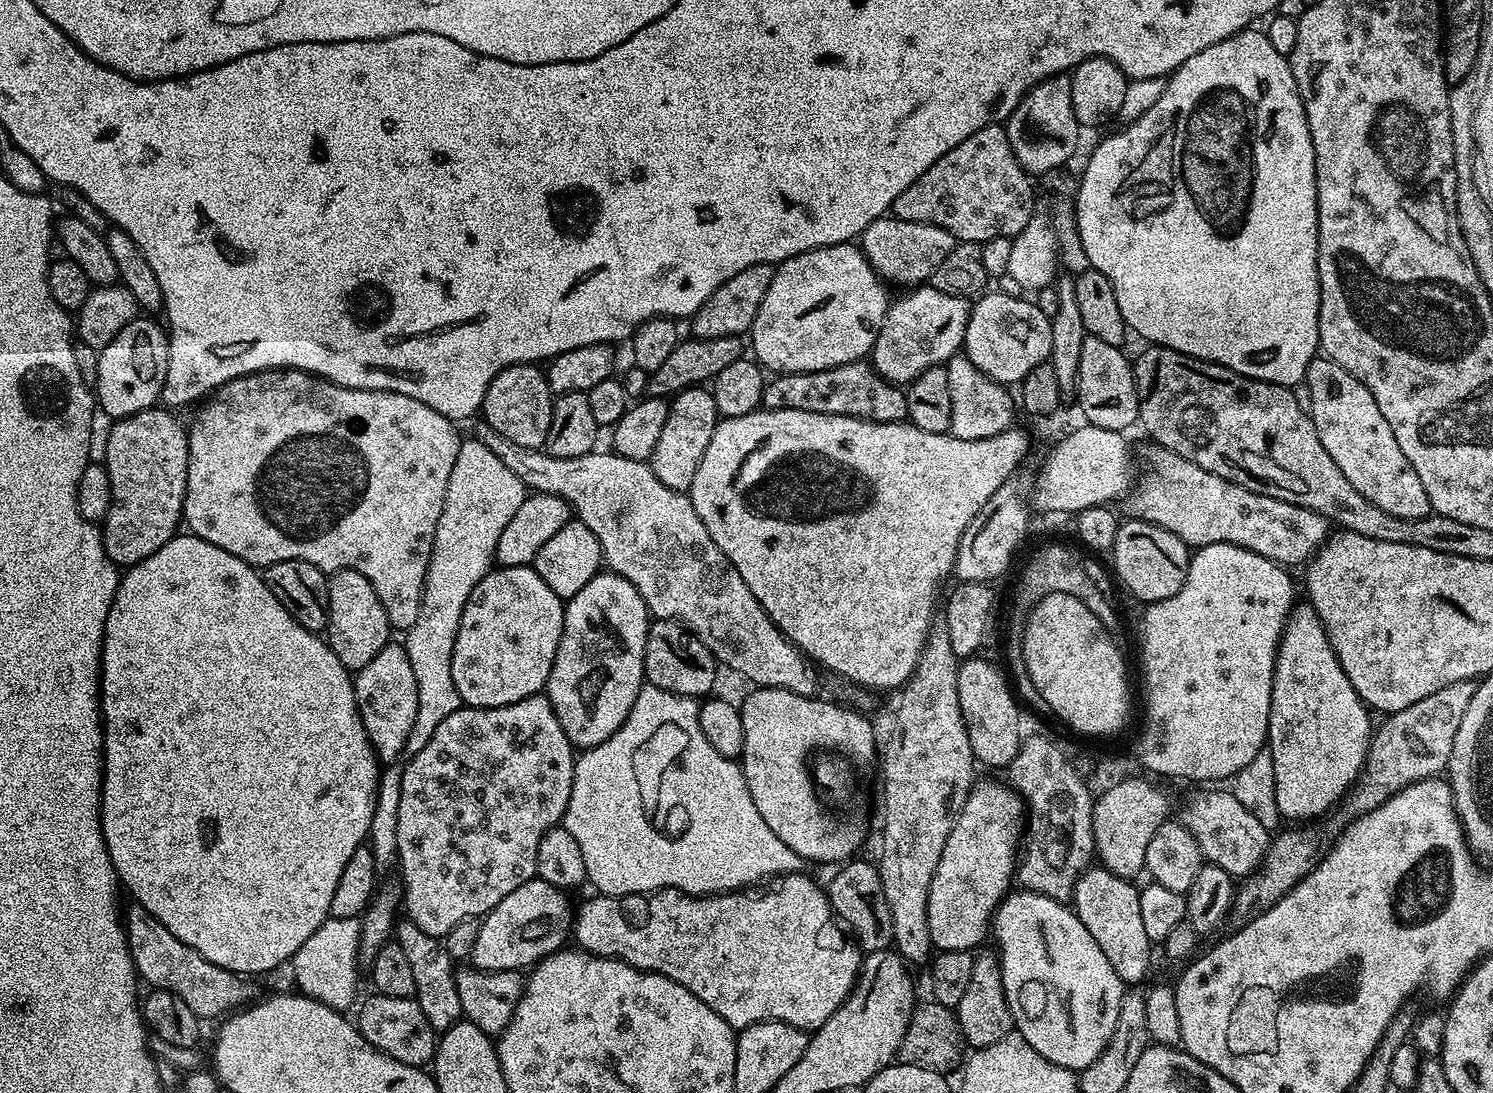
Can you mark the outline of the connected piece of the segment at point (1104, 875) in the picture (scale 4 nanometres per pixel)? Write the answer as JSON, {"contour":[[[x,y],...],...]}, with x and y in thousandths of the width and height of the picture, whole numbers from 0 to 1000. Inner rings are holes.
{"contour":[[[730,792],[721,804],[719,817],[719,833],[721,838],[730,851],[730,858],[735,862],[735,869],[741,873],[746,891],[752,897],[754,901],[761,902],[769,889],[769,867],[770,861],[765,844],[764,830],[764,812],[758,805],[743,800],[738,792]]]}

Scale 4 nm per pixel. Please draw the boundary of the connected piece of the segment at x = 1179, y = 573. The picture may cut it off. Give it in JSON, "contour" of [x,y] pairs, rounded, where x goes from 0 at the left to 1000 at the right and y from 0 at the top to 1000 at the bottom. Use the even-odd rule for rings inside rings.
{"contour":[[[756,474],[751,478],[749,492],[746,492],[743,511],[748,532],[750,530],[766,551],[774,551],[784,547],[792,540],[796,524],[797,502],[788,490],[784,489],[784,485]]]}

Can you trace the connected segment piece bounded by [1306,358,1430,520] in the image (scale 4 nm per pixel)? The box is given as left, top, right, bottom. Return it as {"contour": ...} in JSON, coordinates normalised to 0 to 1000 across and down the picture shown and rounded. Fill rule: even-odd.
{"contour":[[[882,328],[877,331],[875,351],[875,373],[880,386],[880,393],[883,393],[883,404],[888,408],[888,415],[891,415],[896,430],[902,434],[904,445],[907,445],[907,448],[910,448],[912,456],[920,459],[920,463],[923,463],[923,467],[928,470],[934,470],[942,476],[949,476],[957,471],[956,457],[955,448],[952,448],[952,440],[950,438],[950,434],[947,434],[947,426],[942,423],[942,415],[939,415],[936,409],[936,403],[934,402],[928,382],[926,382],[926,375],[923,375],[923,368],[920,368],[918,357],[915,357],[915,353],[912,353],[912,349],[907,346],[907,342],[902,342],[899,335],[889,328]]]}

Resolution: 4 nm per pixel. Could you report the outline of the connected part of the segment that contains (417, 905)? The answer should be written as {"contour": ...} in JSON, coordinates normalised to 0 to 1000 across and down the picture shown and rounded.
{"contour":[[[366,636],[350,639],[350,642],[344,642],[342,646],[334,646],[333,648],[315,648],[309,646],[301,653],[294,662],[293,668],[291,668],[291,675],[280,686],[273,696],[273,700],[269,703],[269,731],[267,737],[267,795],[267,804],[269,806],[269,827],[272,832],[273,841],[277,842],[280,848],[285,851],[285,855],[296,858],[307,844],[312,840],[323,840],[342,814],[347,814],[350,807],[357,804],[359,801],[359,790],[360,789],[360,772],[370,758],[373,757],[378,749],[378,742],[380,739],[382,726],[383,726],[383,713],[384,712],[384,701],[386,692],[384,682],[382,675],[379,675],[379,668],[376,668],[376,661],[371,653],[371,646],[367,641]]]}

